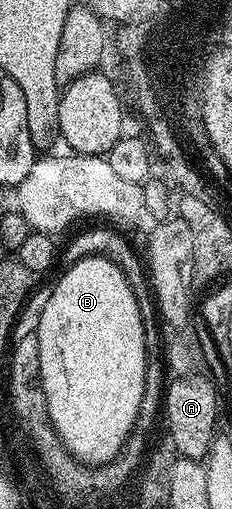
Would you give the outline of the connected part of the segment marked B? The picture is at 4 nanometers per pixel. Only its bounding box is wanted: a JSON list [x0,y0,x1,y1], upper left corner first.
[36,254,146,466]

